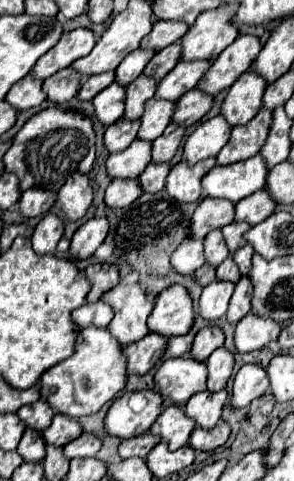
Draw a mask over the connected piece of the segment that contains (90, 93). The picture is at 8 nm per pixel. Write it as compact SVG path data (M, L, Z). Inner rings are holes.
M101 73L101 75L89 77L87 81L81 83L77 99L79 101L91 101L99 91L103 91L105 87L109 87L113 83L113 77L115 77L115 73Z

